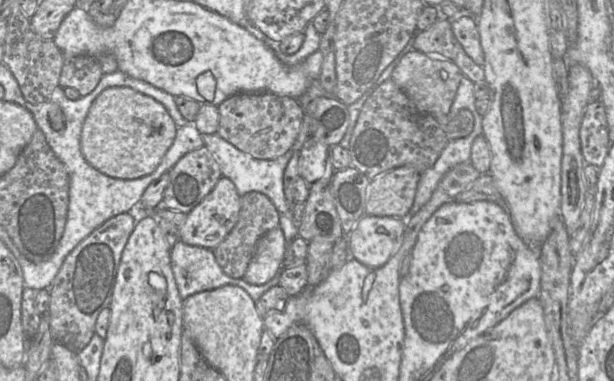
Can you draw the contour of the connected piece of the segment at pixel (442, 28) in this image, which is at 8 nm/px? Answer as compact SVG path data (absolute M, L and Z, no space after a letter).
M440 17L429 28L418 31L413 47L414 50L429 56L440 56L454 61L456 57L456 42L451 20Z

